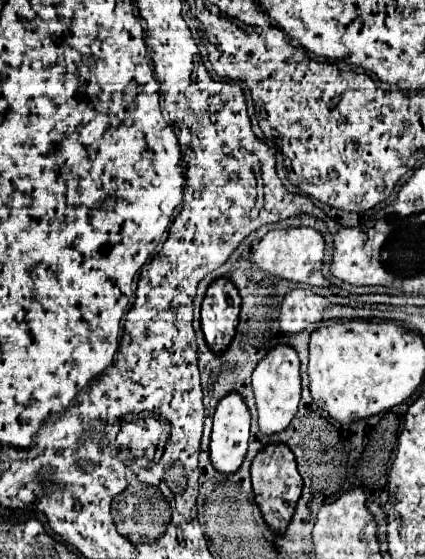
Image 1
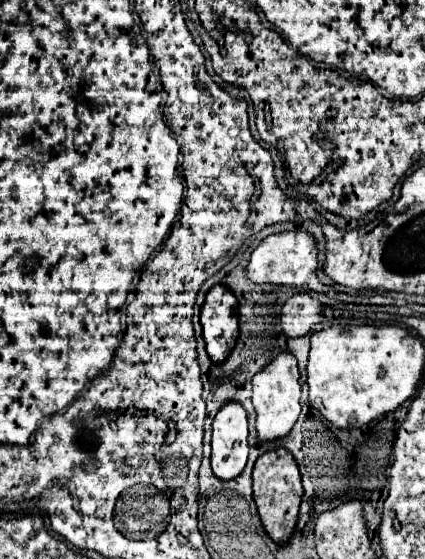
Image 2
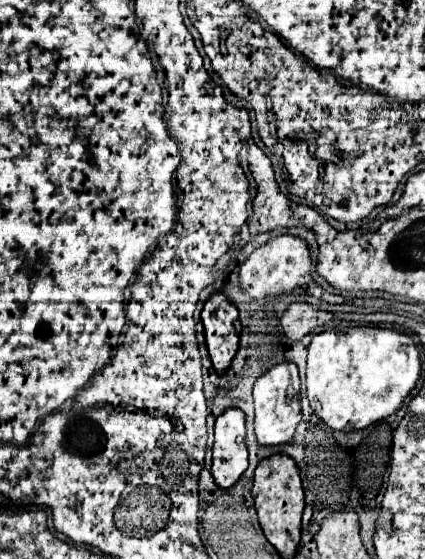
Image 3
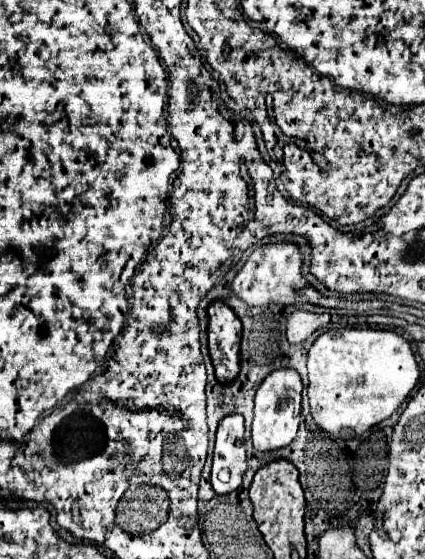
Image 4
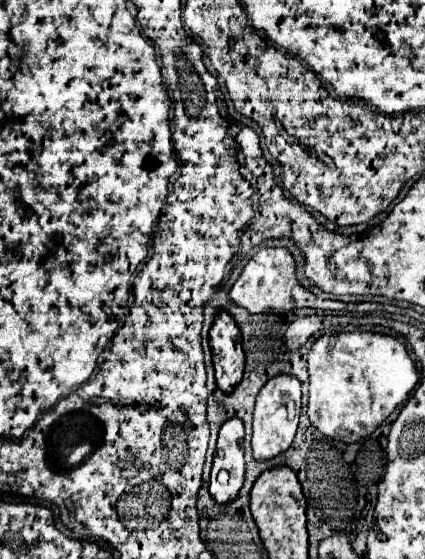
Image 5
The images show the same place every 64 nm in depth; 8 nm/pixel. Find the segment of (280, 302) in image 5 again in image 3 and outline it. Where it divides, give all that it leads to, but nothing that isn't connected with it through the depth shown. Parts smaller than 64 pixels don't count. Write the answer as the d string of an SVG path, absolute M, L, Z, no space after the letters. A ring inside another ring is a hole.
M280 234L280 236L270 238L264 246L256 248L248 256L248 260L240 268L240 284L250 298L278 296L278 294L292 292L294 288L304 288L308 294L320 298L324 288L320 288L314 282L310 272L312 272L312 258L310 258L310 248L308 248L306 240L300 236Z

